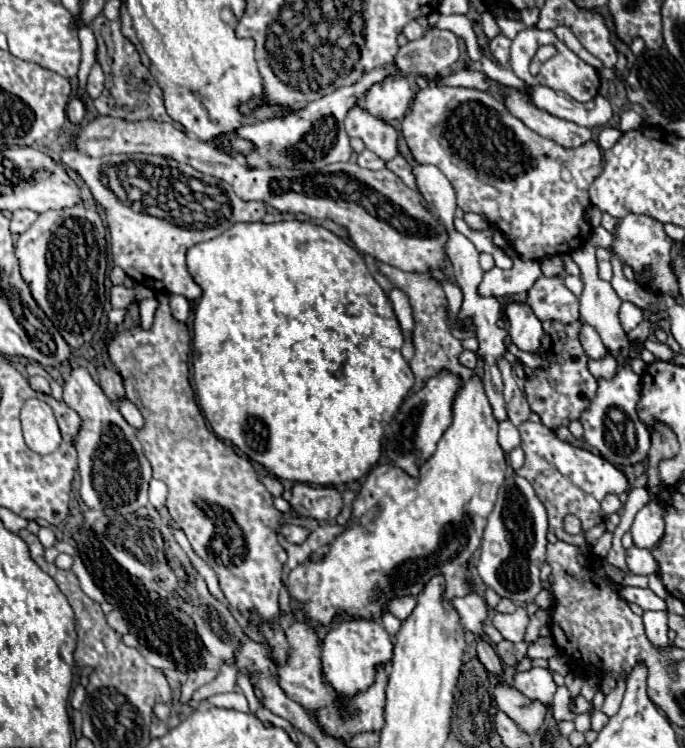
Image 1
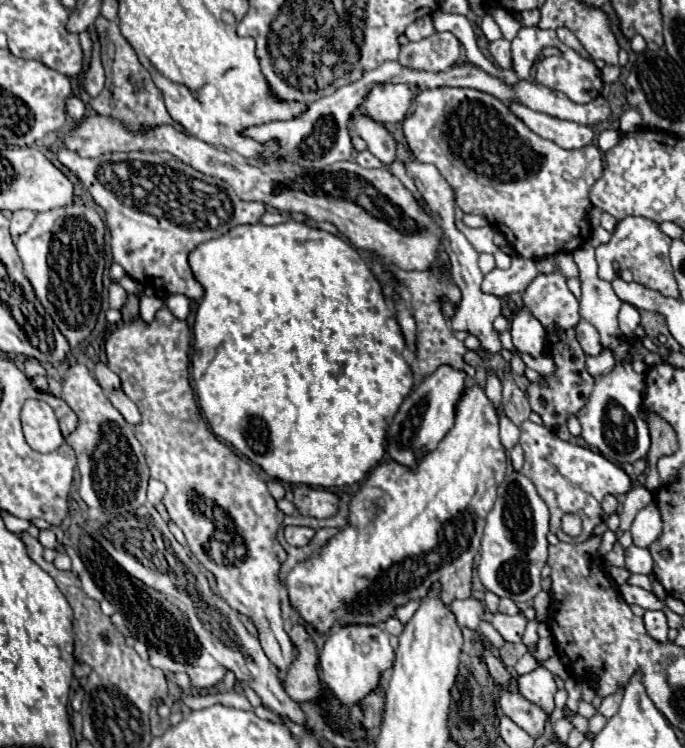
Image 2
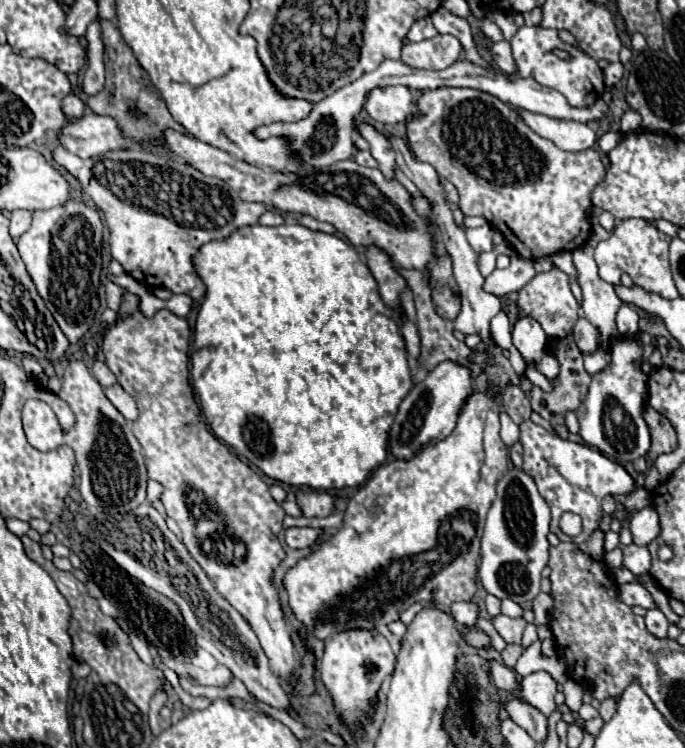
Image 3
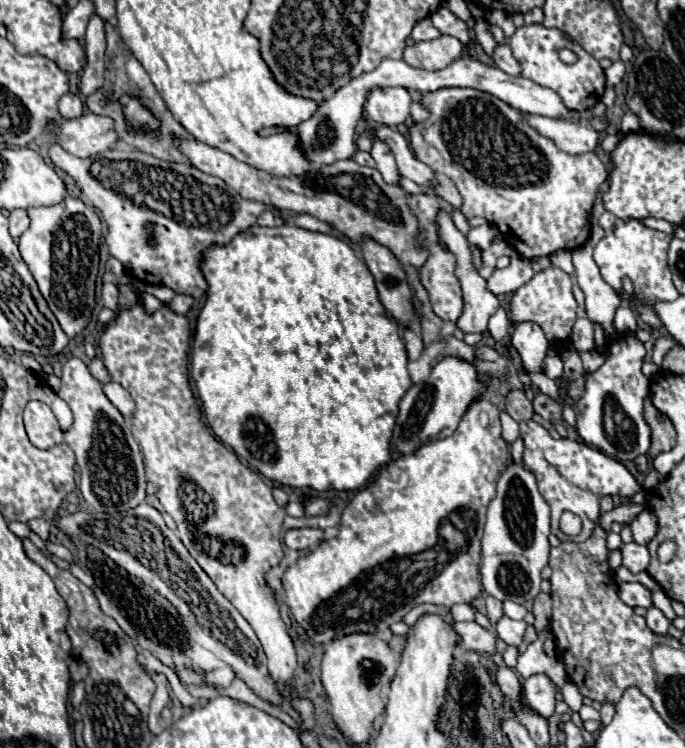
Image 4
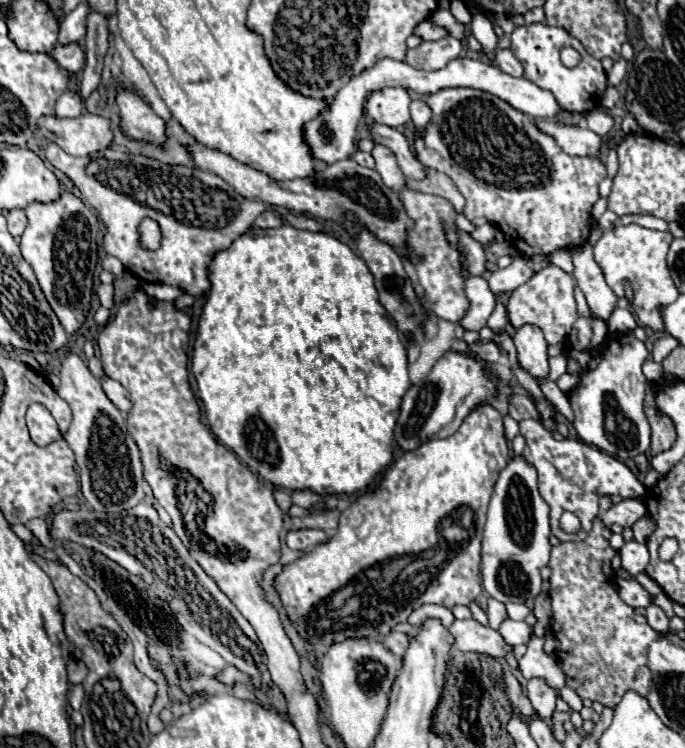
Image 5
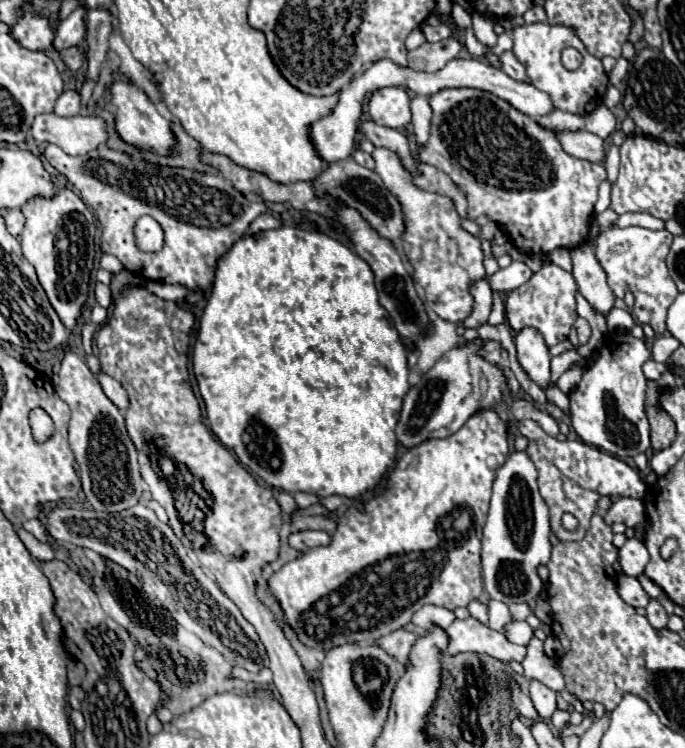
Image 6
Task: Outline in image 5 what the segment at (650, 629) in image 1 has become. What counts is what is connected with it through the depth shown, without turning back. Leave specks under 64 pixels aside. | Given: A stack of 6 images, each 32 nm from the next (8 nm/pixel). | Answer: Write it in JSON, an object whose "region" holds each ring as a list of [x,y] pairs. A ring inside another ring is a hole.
{"region":[[[650,604],[646,608],[646,620],[648,624],[656,630],[656,632],[666,632],[668,630],[668,616],[664,614],[664,610],[658,604]]]}

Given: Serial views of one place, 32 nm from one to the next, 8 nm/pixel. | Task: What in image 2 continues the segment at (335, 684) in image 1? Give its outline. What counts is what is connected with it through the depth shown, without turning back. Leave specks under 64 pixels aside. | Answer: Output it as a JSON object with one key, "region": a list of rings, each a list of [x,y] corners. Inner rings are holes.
{"region":[[[344,626],[330,634],[320,656],[320,678],[332,692],[332,696],[344,708],[360,706],[362,698],[372,694],[384,674],[392,668],[394,650],[388,636],[376,626]]]}

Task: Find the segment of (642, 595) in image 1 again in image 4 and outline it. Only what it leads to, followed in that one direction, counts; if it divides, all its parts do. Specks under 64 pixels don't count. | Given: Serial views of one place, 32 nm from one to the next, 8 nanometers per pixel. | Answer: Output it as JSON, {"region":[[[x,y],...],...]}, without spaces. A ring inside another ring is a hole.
{"region":[[[618,582],[618,594],[622,598],[622,602],[626,602],[628,606],[642,606],[642,608],[650,608],[652,606],[652,594],[638,582]]]}

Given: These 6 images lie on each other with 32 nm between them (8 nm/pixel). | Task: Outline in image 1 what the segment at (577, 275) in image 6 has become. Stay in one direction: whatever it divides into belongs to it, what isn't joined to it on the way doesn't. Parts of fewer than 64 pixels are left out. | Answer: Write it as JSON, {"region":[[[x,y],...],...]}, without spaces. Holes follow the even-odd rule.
{"region":[[[590,242],[582,244],[580,248],[576,248],[576,252],[572,252],[574,262],[580,266],[580,272],[582,272],[580,278],[582,278],[582,284],[584,284],[584,290],[582,290],[582,296],[580,296],[580,318],[582,318],[582,322],[588,322],[590,326],[594,326],[596,332],[600,334],[604,346],[606,346],[612,354],[616,354],[616,352],[620,352],[622,348],[628,348],[628,346],[630,346],[630,340],[628,340],[628,336],[626,336],[626,332],[622,330],[620,320],[618,320],[618,310],[620,310],[622,300],[616,296],[616,292],[614,292],[614,288],[610,286],[610,282],[600,280],[594,252],[596,252],[596,248],[594,248]]]}

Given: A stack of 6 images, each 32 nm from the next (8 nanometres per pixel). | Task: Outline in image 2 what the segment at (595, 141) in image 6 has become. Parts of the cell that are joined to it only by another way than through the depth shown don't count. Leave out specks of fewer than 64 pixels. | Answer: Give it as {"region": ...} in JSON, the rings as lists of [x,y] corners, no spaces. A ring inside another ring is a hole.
{"region":[[[510,104],[510,110],[538,136],[556,142],[564,150],[576,150],[594,142],[594,130],[590,126],[558,120],[542,112],[534,112],[522,104]]]}

